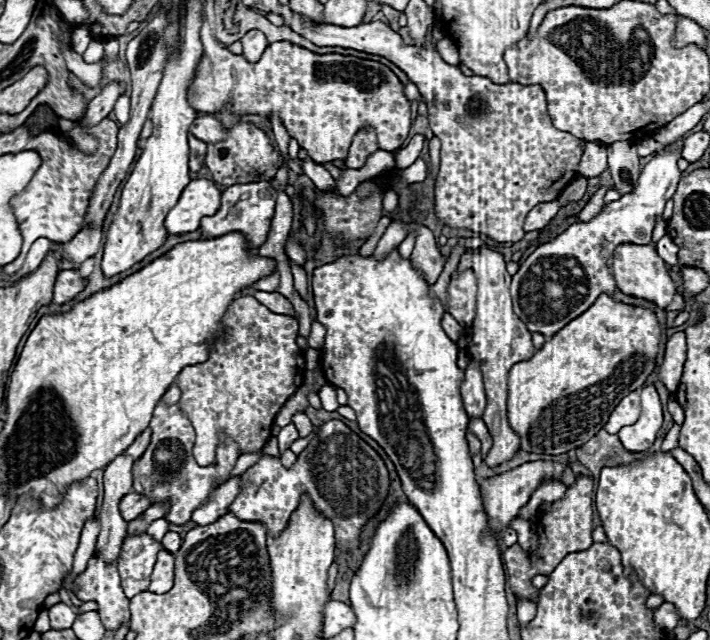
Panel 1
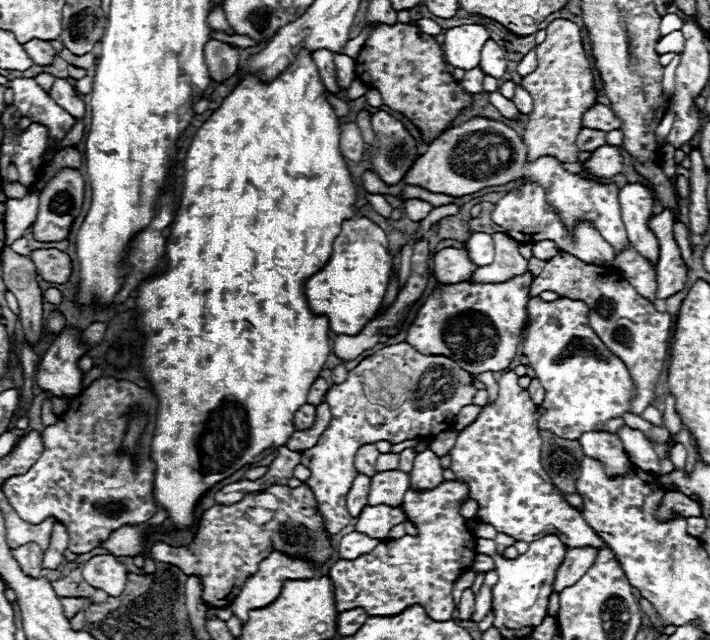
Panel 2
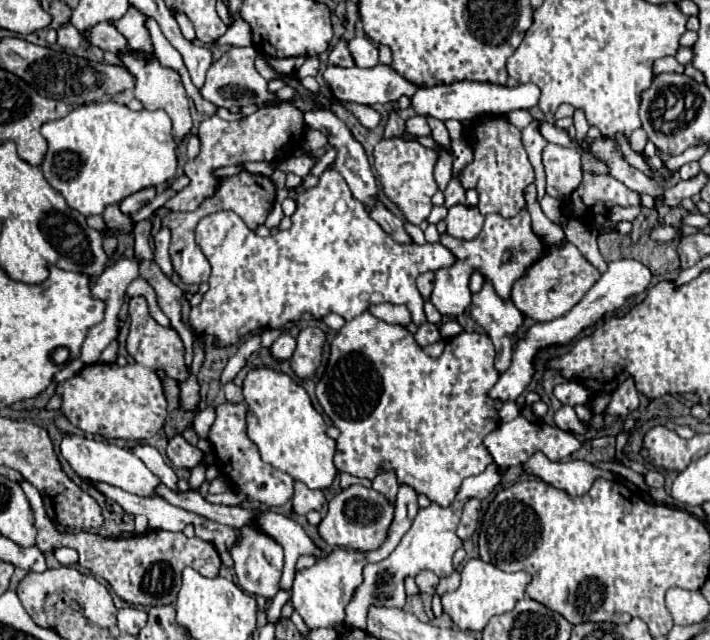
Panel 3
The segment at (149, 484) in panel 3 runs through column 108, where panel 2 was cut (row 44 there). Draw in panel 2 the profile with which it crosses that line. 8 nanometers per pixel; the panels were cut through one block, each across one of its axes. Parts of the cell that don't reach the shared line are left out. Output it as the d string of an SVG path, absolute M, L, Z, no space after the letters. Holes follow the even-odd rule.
M464 24L444 32L444 60L462 70L472 70L480 64L482 46L490 40L490 32L480 24Z

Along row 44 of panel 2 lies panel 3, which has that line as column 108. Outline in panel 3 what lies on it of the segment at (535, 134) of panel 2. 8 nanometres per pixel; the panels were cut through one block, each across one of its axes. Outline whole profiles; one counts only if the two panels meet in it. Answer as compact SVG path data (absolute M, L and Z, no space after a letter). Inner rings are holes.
M22 482L22 490L34 510L36 518L36 546L44 552L50 554L62 546L72 548L78 552L78 564L86 570L90 570L94 576L104 578L116 596L120 596L126 604L132 606L164 606L164 604L174 604L176 594L180 590L182 582L182 570L186 566L192 566L196 572L200 572L206 578L216 578L222 566L218 550L210 544L204 542L202 538L186 538L182 532L166 532L166 530L150 530L144 536L132 536L132 538L102 538L100 534L92 532L58 532L54 522L48 518L40 492L30 484Z

